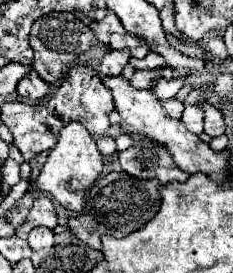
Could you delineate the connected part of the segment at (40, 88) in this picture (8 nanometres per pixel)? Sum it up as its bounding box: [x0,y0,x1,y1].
[16,70,50,100]

